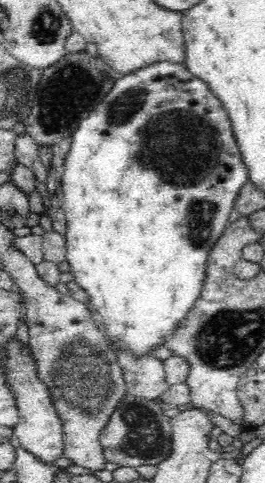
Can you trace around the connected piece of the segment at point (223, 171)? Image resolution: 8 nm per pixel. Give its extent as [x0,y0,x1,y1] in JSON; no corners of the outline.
[61,60,249,359]

